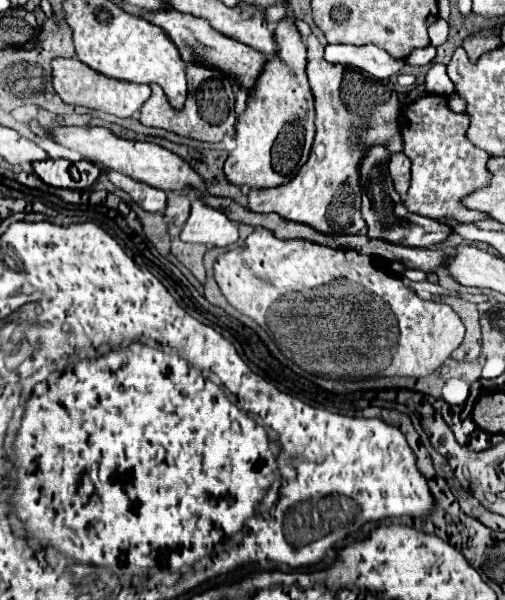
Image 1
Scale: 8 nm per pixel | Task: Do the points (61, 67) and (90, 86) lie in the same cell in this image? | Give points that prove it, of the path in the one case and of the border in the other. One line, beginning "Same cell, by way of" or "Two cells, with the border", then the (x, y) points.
Same cell, by way of (75, 76)

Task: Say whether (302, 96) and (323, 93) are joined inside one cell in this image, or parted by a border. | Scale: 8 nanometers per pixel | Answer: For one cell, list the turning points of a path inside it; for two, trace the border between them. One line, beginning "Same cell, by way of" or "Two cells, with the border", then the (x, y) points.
Two cells, with the border (305, 42), (307, 46), (306, 72), (308, 75), (310, 88), (312, 89), (312, 96), (314, 97), (315, 107)

